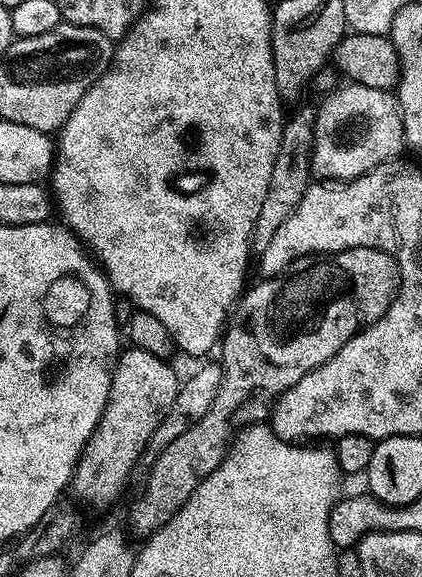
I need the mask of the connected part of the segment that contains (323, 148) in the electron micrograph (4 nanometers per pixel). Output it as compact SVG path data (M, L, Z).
M347 82L331 95L325 96L322 108L317 108L314 119L314 152L311 176L322 181L349 181L376 169L376 165L391 162L404 151L402 114L398 112L398 100L390 91L368 89L368 85Z

